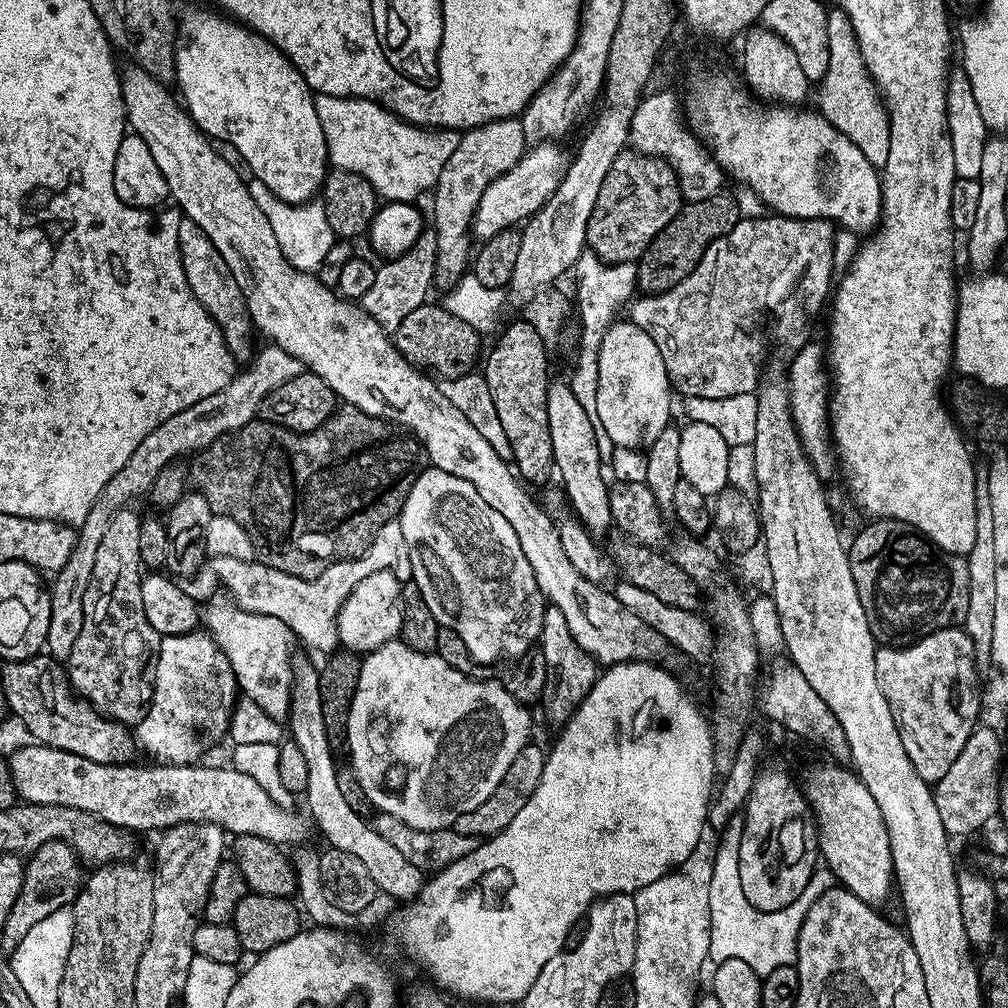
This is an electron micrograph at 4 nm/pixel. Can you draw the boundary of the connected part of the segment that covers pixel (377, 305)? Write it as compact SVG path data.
M428 226L421 231L414 246L406 250L406 254L385 259L377 267L374 282L366 295L359 300L359 307L373 316L385 332L395 333L402 318L406 318L406 314L410 314L413 310L418 310L418 306L422 306L429 299L428 291L434 288L437 262L438 238L435 227Z

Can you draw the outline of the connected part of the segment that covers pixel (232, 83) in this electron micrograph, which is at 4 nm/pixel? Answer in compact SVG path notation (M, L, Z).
M188 12L185 16L183 13L178 24L174 80L184 91L182 100L188 115L205 136L225 140L246 150L246 163L255 179L264 182L282 202L304 204L323 189L324 177L330 168L322 122L318 122L316 96L303 74L289 62L287 54L267 36L260 36L227 15L216 12Z

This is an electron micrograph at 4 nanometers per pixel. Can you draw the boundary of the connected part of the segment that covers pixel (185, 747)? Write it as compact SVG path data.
M193 630L189 633L184 633L182 635L170 635L163 636L160 639L160 644L157 648L157 653L154 657L154 663L152 666L152 671L154 670L154 686L150 688L150 701L145 709L144 717L139 721L134 730L135 741L142 747L146 748L150 753L154 754L155 759L159 761L169 763L172 765L193 765L197 763L200 756L199 752L196 750L195 746L192 745L192 738L190 736L190 730L196 730L198 728L206 730L210 735L223 738L229 733L231 716L233 709L235 707L235 702L238 698L238 689L235 674L233 672L232 664L228 660L228 656L225 655L223 651L217 646L215 640L202 630Z

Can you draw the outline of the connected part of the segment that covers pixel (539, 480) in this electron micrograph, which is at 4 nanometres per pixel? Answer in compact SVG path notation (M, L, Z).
M521 318L501 334L500 344L493 346L492 353L488 356L488 365L482 369L486 386L490 386L490 398L494 398L494 406L498 410L498 422L502 422L502 430L506 430L506 438L510 438L511 463L521 481L527 482L529 485L547 485L551 481L548 479L551 476L553 479L554 476L550 422L546 414L546 394L550 383L548 355L550 355L549 349L544 346L538 330L527 319Z

